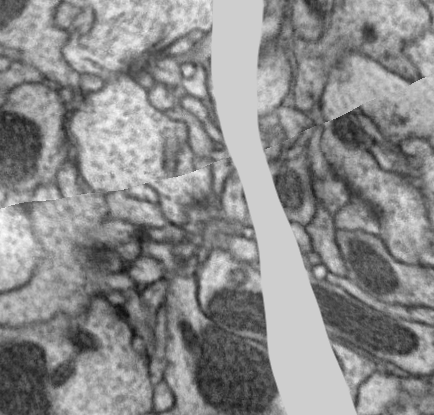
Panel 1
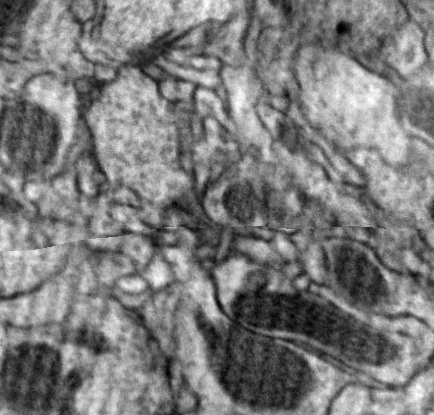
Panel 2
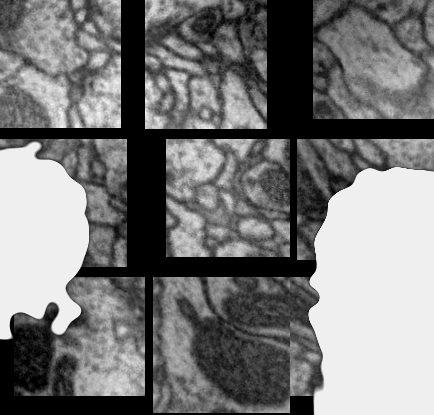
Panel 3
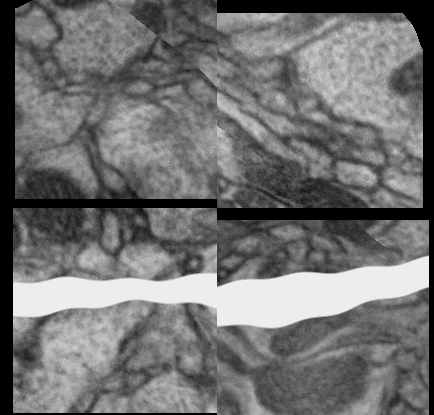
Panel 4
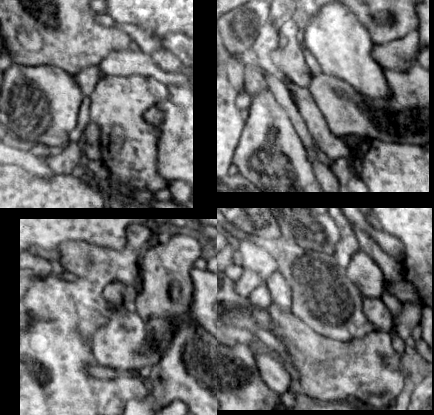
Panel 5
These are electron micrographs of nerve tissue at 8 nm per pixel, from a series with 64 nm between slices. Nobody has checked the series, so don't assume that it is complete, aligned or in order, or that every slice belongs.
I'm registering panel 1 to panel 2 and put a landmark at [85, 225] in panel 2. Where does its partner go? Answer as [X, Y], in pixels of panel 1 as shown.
[104, 220]

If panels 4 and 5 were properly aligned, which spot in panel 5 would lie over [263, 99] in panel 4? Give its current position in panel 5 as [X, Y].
[325, 155]

